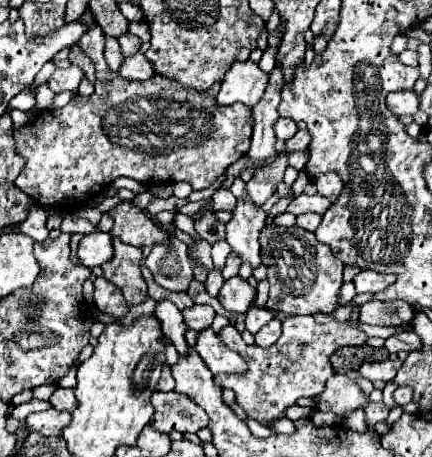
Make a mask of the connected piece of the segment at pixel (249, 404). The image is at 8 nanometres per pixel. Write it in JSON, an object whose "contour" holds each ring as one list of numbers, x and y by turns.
{"contour":[[311,315,287,317,281,325,281,331,281,337,271,347,247,345,233,325,225,327,219,335,229,349,237,351,247,361,249,371,245,375,217,375,215,383,219,387,233,389,237,405,261,425,285,417,285,409,289,405,295,405,299,397,313,397,315,393,321,393,327,377,335,373,329,363,329,357,339,347,361,346,367,342,367,335,349,323,331,321,319,325]]}

